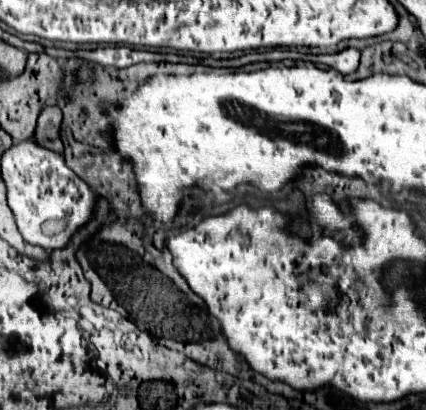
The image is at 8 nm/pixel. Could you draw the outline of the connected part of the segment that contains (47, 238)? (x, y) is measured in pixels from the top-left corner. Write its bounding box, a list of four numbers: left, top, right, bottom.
[2,139,96,251]

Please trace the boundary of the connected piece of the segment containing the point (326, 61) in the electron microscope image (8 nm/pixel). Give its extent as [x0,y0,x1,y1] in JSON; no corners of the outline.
[296,47,360,75]

